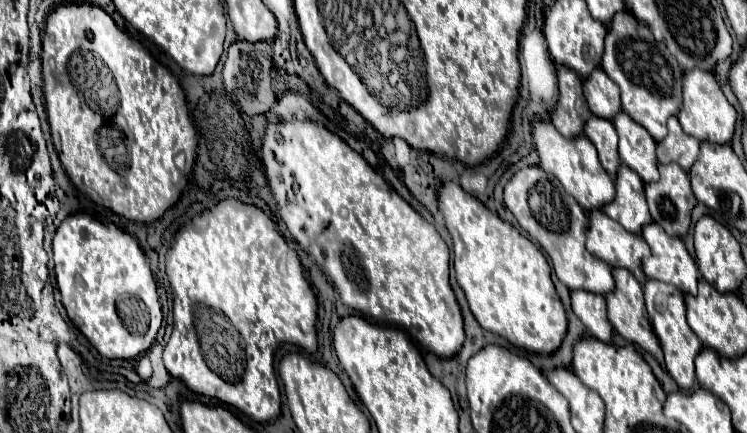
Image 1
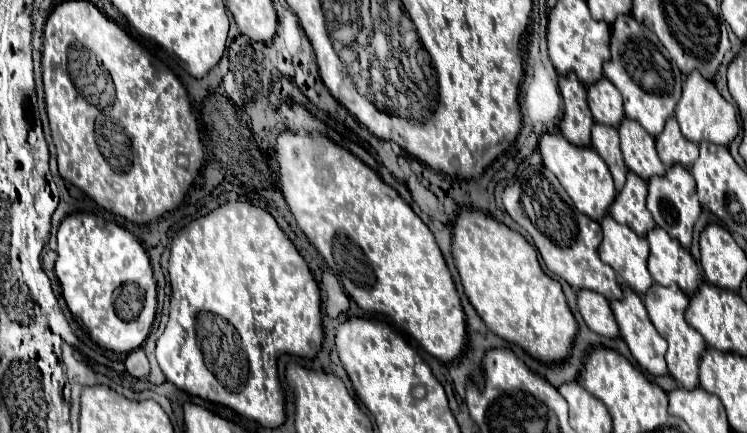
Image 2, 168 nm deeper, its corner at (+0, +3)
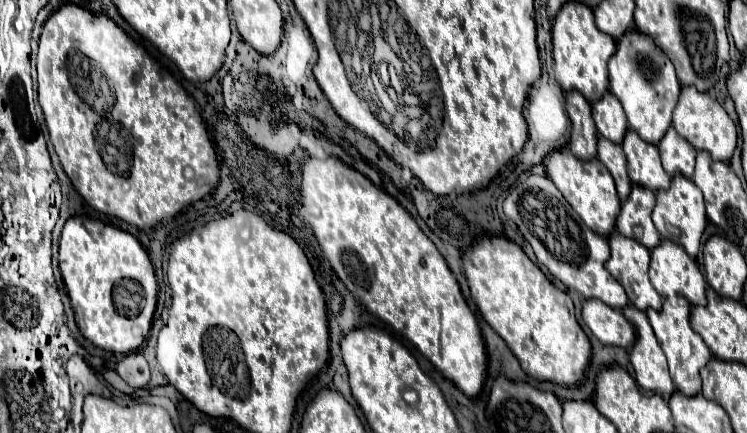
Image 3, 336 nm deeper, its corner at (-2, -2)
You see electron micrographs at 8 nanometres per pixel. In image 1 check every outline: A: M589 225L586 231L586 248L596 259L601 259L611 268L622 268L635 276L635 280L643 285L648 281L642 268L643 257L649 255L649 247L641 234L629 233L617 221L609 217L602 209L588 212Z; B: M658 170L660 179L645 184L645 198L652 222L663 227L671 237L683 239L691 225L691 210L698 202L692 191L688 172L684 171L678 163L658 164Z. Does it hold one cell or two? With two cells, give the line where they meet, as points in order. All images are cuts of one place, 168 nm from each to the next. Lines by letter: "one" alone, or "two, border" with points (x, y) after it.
A: one
B: one

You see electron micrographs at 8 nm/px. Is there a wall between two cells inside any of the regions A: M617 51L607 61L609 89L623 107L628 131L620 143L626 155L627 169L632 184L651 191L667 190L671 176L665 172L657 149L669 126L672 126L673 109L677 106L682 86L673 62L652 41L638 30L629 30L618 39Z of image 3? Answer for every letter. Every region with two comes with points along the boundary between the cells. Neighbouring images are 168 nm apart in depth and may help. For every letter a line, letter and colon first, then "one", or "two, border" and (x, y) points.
A: two, border (628, 130), (634, 130), (644, 140), (656, 146)

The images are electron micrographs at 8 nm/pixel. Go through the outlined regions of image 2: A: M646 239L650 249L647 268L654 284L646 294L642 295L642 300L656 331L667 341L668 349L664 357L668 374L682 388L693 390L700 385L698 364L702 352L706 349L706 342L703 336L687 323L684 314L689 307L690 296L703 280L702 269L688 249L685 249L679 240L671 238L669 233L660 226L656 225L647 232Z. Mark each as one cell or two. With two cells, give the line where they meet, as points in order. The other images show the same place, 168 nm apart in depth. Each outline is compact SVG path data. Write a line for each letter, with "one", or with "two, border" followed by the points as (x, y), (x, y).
A: two, border (654, 283), (661, 283), (663, 285), (675, 284), (689, 297)

